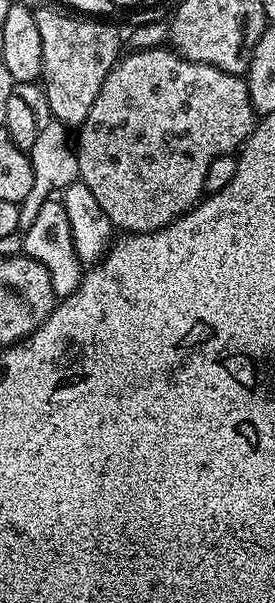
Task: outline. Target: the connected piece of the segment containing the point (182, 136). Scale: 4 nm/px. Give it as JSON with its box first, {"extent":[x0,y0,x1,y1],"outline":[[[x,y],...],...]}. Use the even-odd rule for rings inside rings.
{"extent":[78,47,252,235],"outline":[[[167,47],[136,49],[128,52],[128,54],[128,57],[127,54],[120,56],[119,60],[115,62],[115,66],[109,71],[109,75],[105,79],[105,83],[101,83],[101,91],[97,95],[93,107],[89,107],[89,115],[84,119],[83,124],[78,126],[79,180],[82,181],[85,187],[89,187],[89,191],[93,191],[98,205],[101,206],[101,211],[105,211],[105,215],[111,220],[112,226],[116,230],[123,229],[119,231],[127,235],[132,233],[155,233],[159,229],[167,228],[172,221],[176,221],[178,217],[182,217],[183,214],[199,204],[205,193],[203,184],[211,161],[215,157],[234,154],[243,142],[251,136],[252,133],[247,130],[251,100],[249,99],[247,82],[240,74],[226,73],[205,63],[184,61],[178,53]]]}

